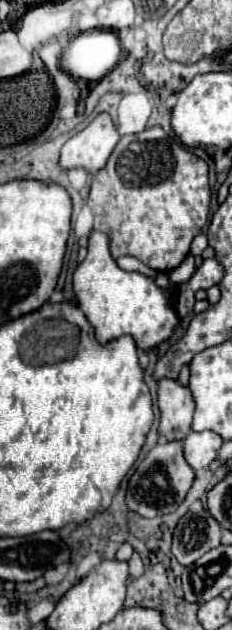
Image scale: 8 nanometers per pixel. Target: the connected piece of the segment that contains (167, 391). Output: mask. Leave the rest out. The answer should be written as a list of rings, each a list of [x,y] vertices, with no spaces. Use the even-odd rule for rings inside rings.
[[[173,378],[159,380],[159,432],[167,440],[183,440],[191,432],[195,400],[189,386]]]

